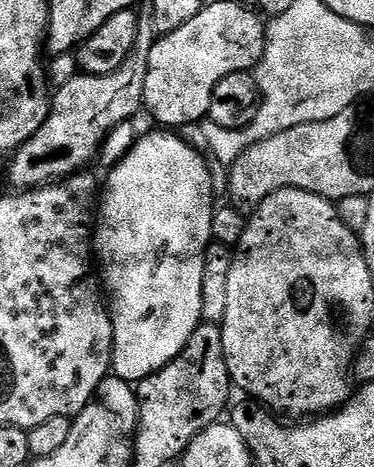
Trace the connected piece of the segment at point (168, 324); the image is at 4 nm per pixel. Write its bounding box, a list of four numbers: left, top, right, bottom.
[94,129,214,385]

